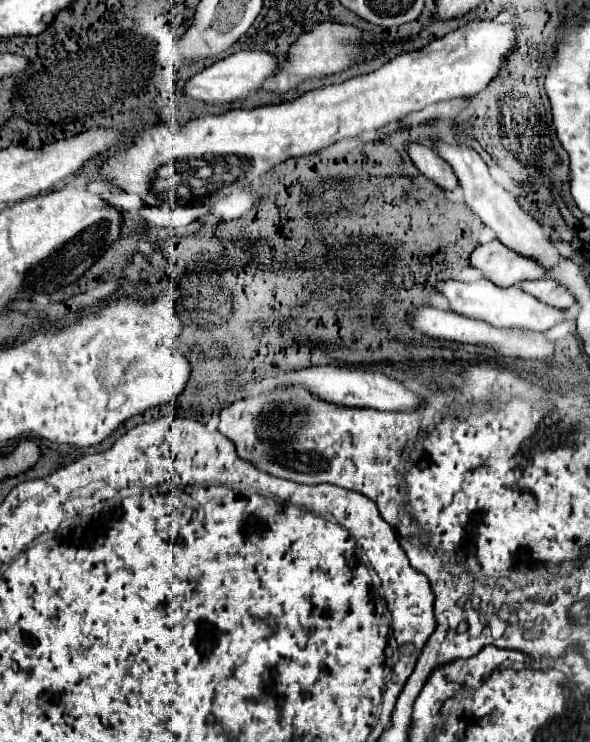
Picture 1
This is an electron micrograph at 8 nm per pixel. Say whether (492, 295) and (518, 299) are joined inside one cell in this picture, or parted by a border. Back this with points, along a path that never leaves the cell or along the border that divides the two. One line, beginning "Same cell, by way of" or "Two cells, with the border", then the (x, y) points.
Same cell, by way of (505, 299)

